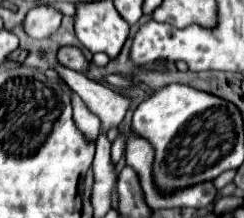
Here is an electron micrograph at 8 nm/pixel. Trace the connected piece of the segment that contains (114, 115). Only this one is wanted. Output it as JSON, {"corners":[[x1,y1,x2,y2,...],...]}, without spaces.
{"corners":[[53,65,51,69,55,69,59,77,65,79,65,83,85,101,89,111,93,111,101,119,103,133,123,121,125,111,129,107,129,99,125,93,115,93,113,89,87,79,87,75,71,71,63,65]]}

